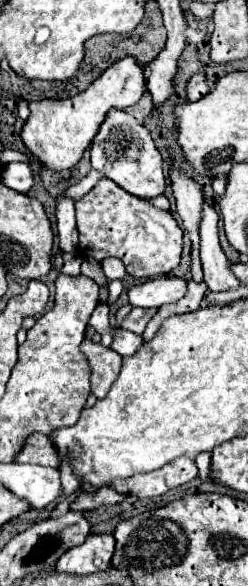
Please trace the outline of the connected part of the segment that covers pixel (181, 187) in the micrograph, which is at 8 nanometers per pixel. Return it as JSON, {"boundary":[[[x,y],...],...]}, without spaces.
{"boundary":[[[181,168],[171,170],[171,180],[177,212],[191,238],[191,280],[203,282],[203,268],[199,262],[199,222],[203,216],[203,194],[199,184],[189,178]]]}

